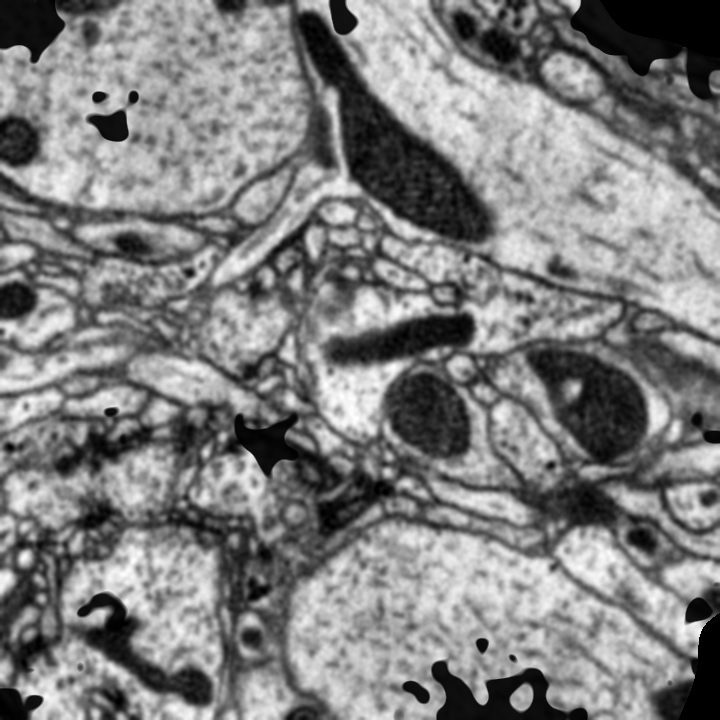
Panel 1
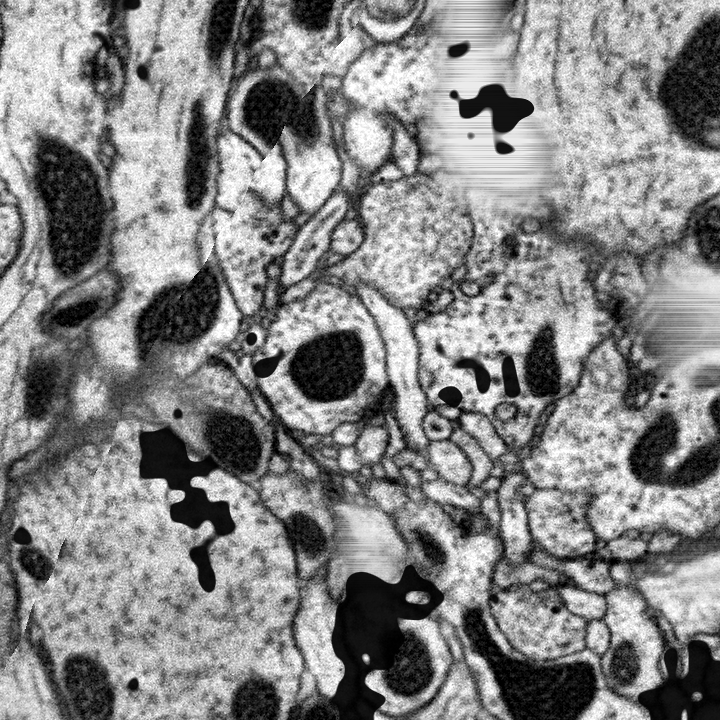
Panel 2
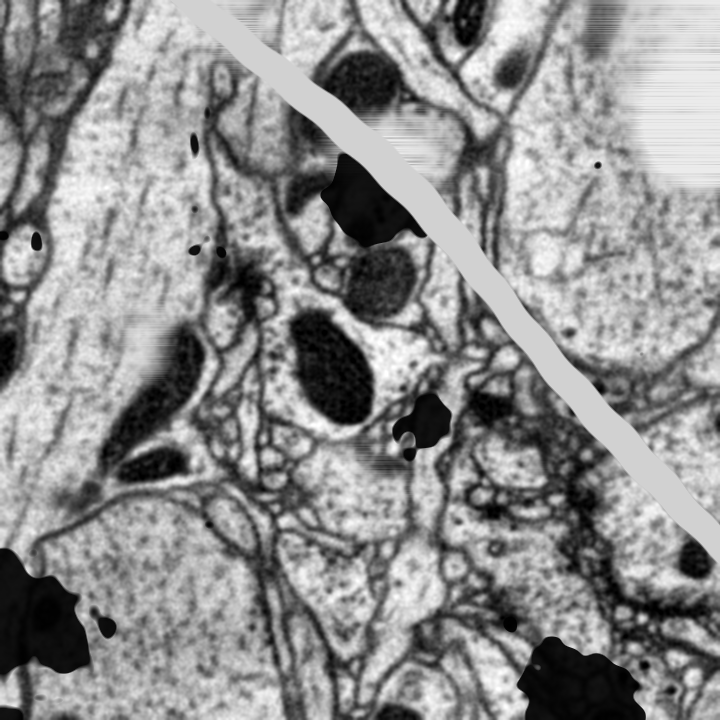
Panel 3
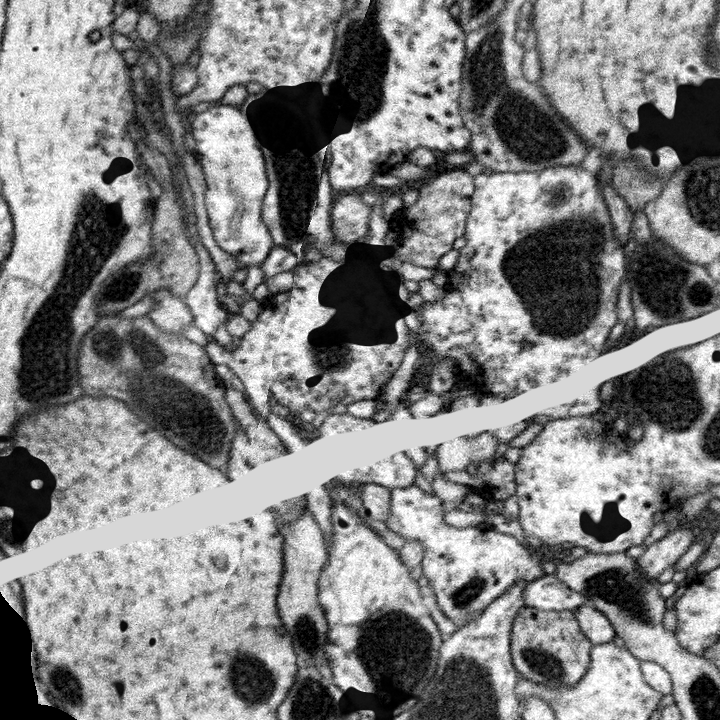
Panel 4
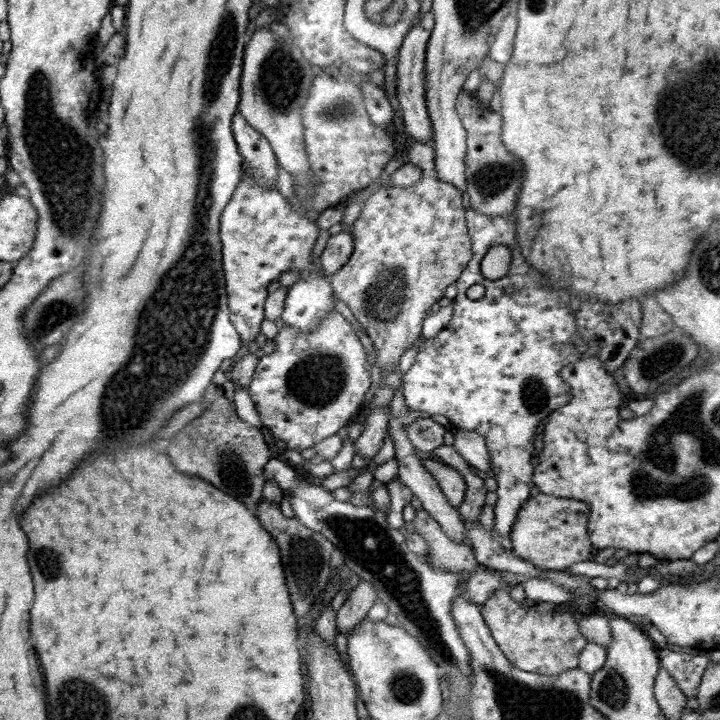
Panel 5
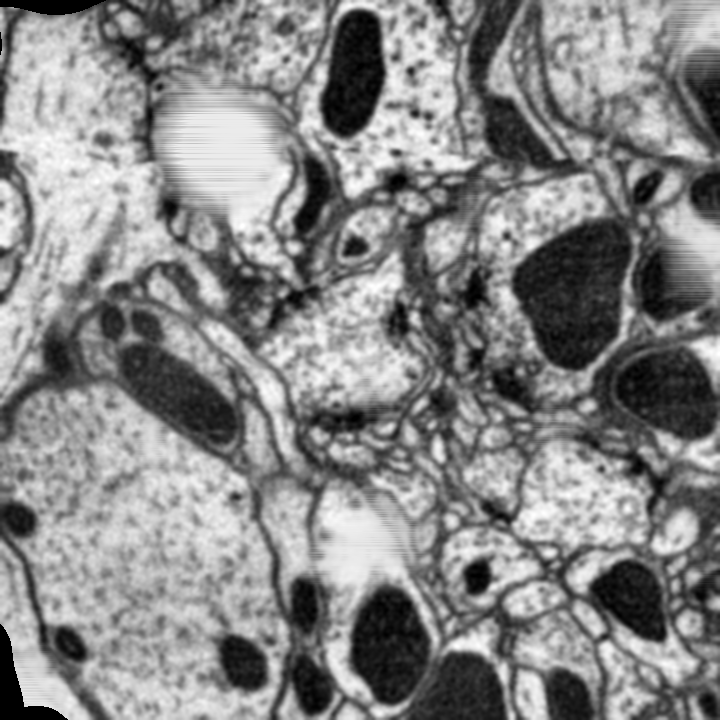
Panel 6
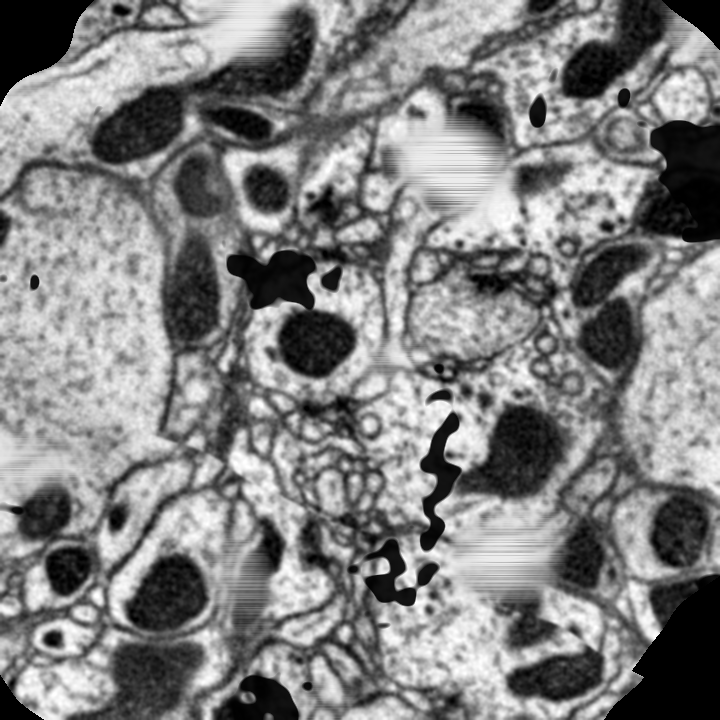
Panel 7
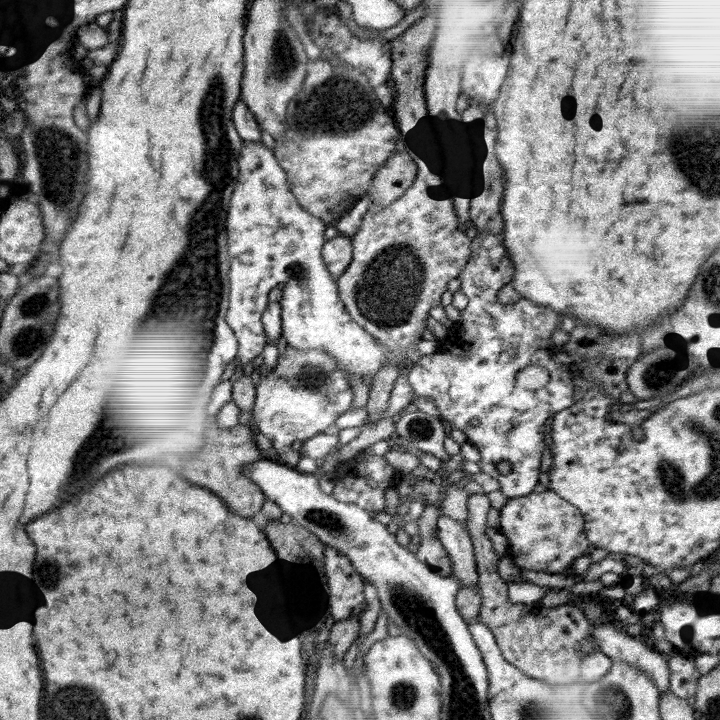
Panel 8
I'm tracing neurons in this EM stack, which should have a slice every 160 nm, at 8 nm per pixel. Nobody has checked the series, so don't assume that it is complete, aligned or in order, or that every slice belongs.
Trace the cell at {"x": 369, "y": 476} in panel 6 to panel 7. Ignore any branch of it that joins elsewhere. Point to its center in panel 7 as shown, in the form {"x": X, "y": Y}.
{"x": 278, "y": 573}

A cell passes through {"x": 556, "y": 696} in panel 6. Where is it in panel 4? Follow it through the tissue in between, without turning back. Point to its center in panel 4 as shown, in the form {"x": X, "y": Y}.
{"x": 548, "y": 647}

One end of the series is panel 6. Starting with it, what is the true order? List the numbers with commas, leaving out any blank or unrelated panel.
6, 4, 7, 2, 5, 8, 1, 3

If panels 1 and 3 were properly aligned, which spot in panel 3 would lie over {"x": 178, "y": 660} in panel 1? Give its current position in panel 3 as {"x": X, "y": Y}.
{"x": 711, "y": 436}

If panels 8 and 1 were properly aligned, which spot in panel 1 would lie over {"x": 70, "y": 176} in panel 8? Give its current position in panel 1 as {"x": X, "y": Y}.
{"x": 620, "y": 136}

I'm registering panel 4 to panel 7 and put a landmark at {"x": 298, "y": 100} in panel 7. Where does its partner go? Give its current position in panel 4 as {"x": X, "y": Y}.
{"x": 131, "y": 233}

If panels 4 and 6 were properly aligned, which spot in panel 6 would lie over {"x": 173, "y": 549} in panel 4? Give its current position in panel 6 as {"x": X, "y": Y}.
{"x": 182, "y": 522}

